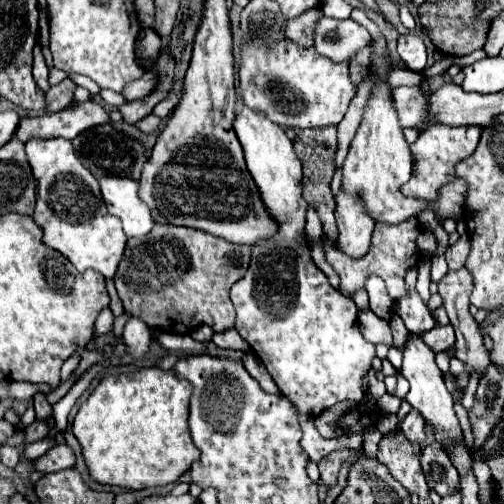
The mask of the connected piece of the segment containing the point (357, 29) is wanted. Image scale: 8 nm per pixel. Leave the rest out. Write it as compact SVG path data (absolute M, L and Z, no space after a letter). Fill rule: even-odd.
M322 17L316 25L316 37L314 37L314 45L318 49L320 55L330 57L332 61L348 61L356 51L360 51L362 47L366 47L370 43L370 33L366 27L346 19L346 21L338 21L338 19L330 19L330 17Z

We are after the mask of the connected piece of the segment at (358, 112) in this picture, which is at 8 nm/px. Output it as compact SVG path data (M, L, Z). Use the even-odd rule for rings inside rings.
M366 77L360 85L358 85L358 93L352 99L346 117L338 123L338 151L336 151L336 169L342 167L348 147L352 143L352 137L356 135L356 129L362 121L362 113L364 113L364 105L368 103L368 93L372 91L372 77Z

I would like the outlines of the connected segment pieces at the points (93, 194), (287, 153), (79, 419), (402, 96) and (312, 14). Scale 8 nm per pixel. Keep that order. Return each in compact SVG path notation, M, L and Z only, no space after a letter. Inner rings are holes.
M30 139L26 157L38 187L36 225L44 233L44 243L68 257L78 271L96 269L112 279L126 247L126 235L120 219L108 215L96 177L74 155L68 139Z
M242 105L234 119L234 131L242 143L246 155L246 167L264 197L264 207L272 213L278 225L276 237L266 237L252 247L252 261L246 275L232 285L232 303L236 309L236 331L252 347L256 357L266 365L278 389L290 399L290 403L310 417L318 417L322 411L330 409L340 401L362 401L364 393L360 389L362 377L370 371L370 361L376 357L374 345L368 343L358 331L358 307L350 297L332 289L326 275L314 265L310 249L304 245L304 225L308 203L302 197L302 163L298 161L292 141L286 137L284 129L262 113L250 111ZM276 267L294 267L288 273L278 273Z
M142 367L104 375L92 395L80 405L72 425L72 433L82 447L82 457L90 477L102 485L124 489L146 489L176 483L200 455L188 431L190 395L192 385L188 381L178 379L174 371L162 371L158 367Z
M416 85L392 89L392 99L394 99L396 113L400 117L402 127L416 127L416 125L422 125L426 121L428 97L422 95L422 91Z
M308 9L308 13L302 13L302 17L294 17L286 25L286 37L302 47L312 45L312 25L316 25L316 17L322 17L322 9Z

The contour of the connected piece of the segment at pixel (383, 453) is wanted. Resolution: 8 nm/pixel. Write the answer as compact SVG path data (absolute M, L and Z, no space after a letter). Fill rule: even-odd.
M400 429L390 431L380 439L376 457L410 493L428 497L428 485L420 467L420 445L408 441Z

